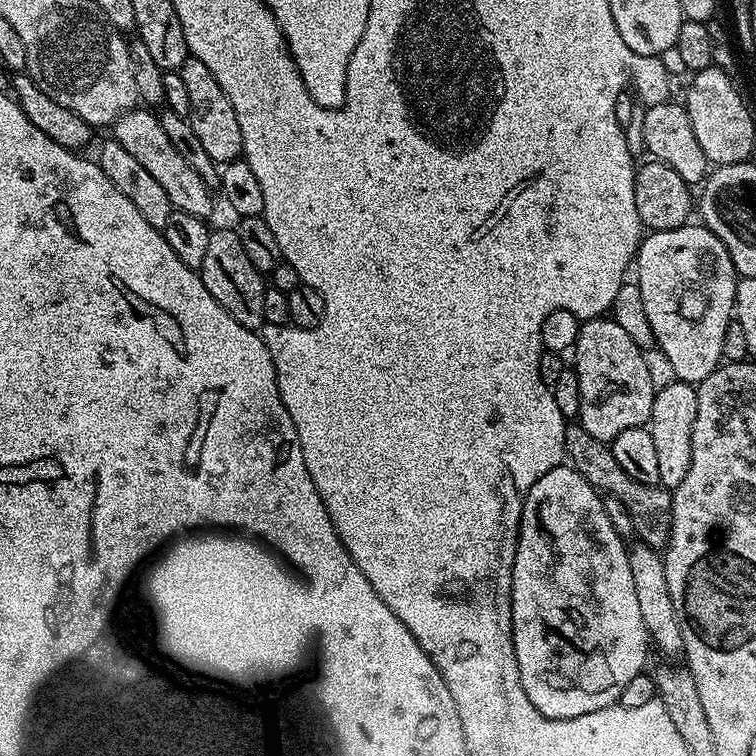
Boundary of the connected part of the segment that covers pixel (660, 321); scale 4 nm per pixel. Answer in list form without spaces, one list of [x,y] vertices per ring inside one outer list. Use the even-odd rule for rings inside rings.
[[[689,222],[674,230],[648,232],[636,249],[634,281],[641,288],[642,306],[653,330],[655,347],[668,359],[671,375],[685,384],[699,386],[725,359],[724,339],[728,336],[728,327],[734,324],[738,273],[728,247],[711,230],[695,223]]]

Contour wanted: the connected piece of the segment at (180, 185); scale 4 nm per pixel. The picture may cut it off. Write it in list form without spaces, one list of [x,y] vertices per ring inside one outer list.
[[[144,106],[132,108],[111,125],[110,136],[158,181],[158,186],[162,186],[162,190],[166,190],[166,198],[170,198],[175,211],[208,218],[212,212],[213,189],[204,184],[198,173],[175,150],[173,143],[166,136],[166,131],[162,130],[162,122],[155,111]]]

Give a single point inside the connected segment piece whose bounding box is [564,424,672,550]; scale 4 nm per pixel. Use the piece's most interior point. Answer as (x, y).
(650, 506)

